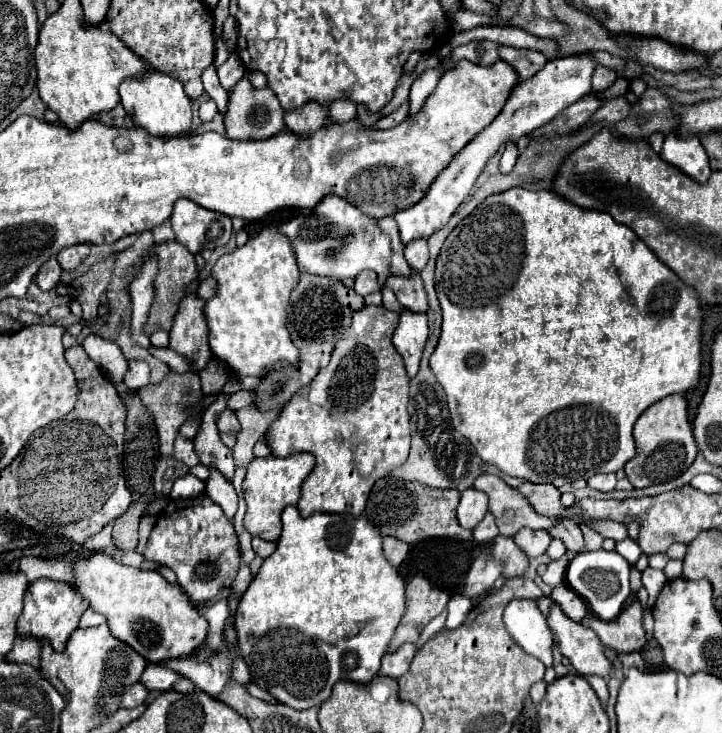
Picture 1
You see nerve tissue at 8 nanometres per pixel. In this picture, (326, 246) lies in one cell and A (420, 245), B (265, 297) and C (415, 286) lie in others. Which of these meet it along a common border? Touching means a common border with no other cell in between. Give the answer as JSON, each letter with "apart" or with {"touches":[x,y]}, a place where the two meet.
{"A":{"touches":[405,259]},"B":{"touches":[291,246]},"C":{"touches":[396,275]}}

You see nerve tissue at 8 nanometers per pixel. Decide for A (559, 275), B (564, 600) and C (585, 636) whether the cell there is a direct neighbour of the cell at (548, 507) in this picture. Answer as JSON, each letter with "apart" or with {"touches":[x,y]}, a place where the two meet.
{"A":{"touches":[542,483]},"B":"apart","C":"apart"}

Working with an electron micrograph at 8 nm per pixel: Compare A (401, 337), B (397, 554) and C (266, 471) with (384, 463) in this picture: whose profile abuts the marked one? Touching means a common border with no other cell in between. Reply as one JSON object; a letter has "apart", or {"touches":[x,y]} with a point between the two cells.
{"A":{"touches":[396,348]},"B":"apart","C":{"touches":[310,471]}}

